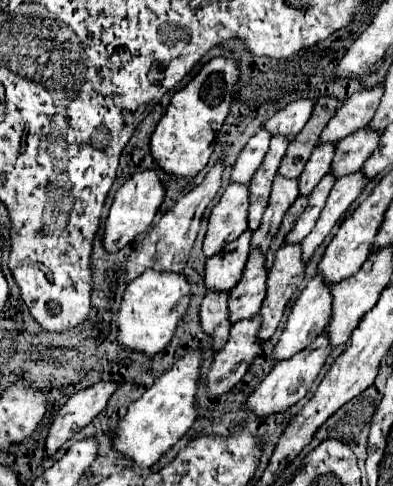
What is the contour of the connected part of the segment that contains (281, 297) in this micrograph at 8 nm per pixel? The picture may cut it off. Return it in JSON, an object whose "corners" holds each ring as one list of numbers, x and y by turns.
{"corners":[[282,245,276,253,276,261,268,273,268,291,262,303,260,313,264,315,260,339,266,341,274,335,286,303,292,299,298,283,302,283,306,271,306,263,302,261,302,249,298,245]]}

